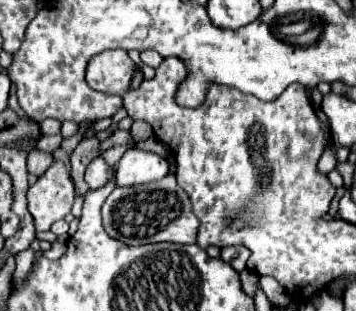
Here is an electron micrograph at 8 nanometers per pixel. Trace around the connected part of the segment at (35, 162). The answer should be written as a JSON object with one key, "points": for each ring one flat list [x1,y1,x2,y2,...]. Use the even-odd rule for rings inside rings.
{"points":[[32,150,28,154,28,172,34,174,34,176,42,176,42,172,46,168,50,168,52,162,54,162,54,156,52,154,46,154,42,150]]}

